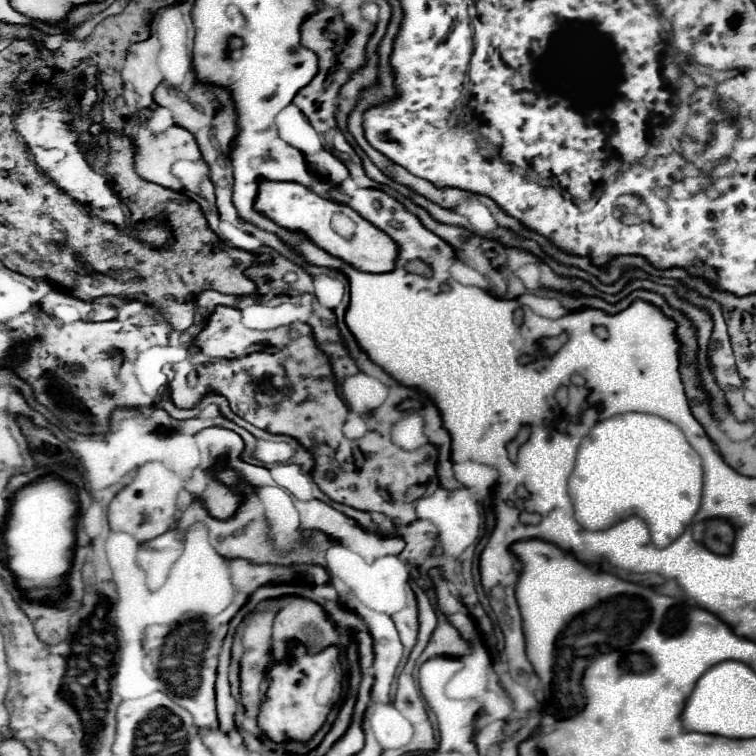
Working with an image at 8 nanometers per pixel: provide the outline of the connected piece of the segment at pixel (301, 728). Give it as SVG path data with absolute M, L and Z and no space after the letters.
M299 641L289 643L285 663L277 663L269 671L271 687L267 691L267 701L259 711L259 729L271 741L305 743L323 727L329 711L342 699L343 670L337 655L335 647L309 655Z

